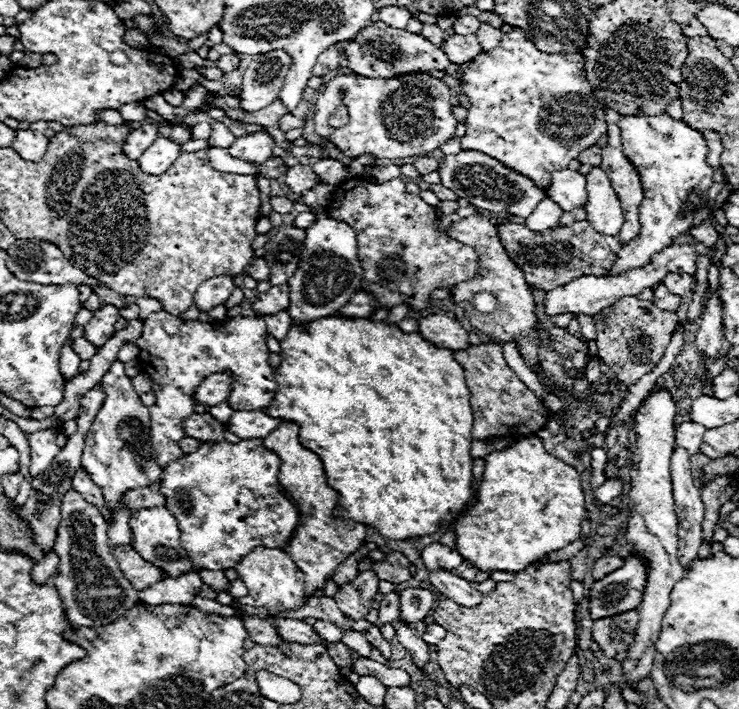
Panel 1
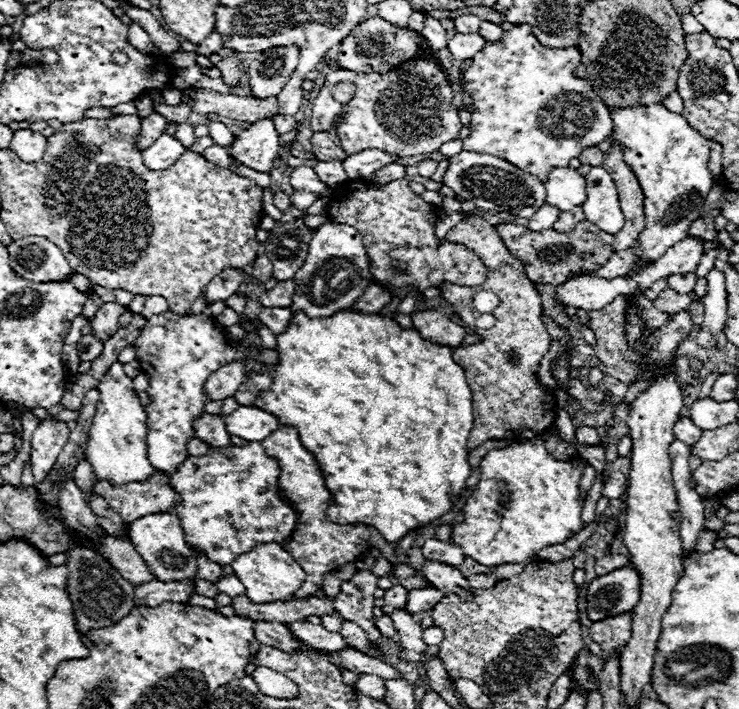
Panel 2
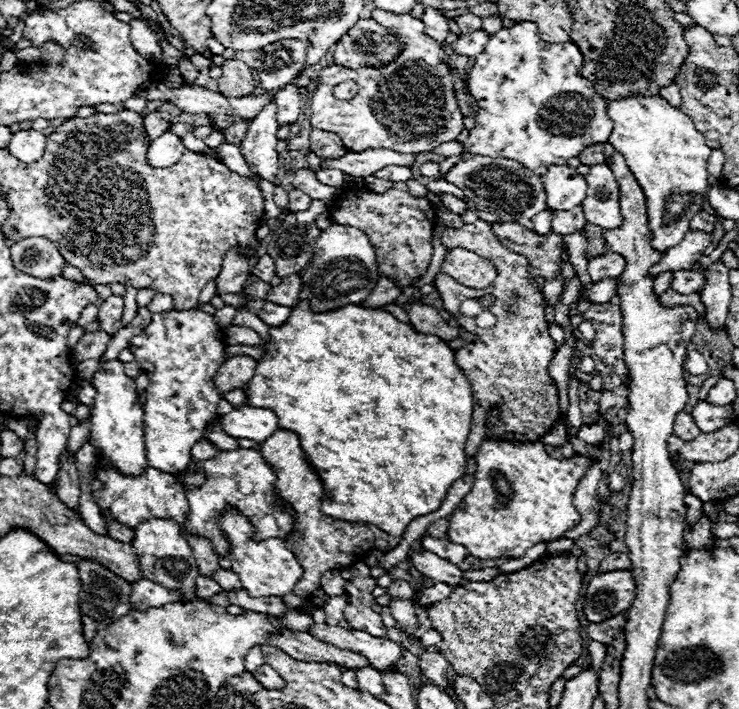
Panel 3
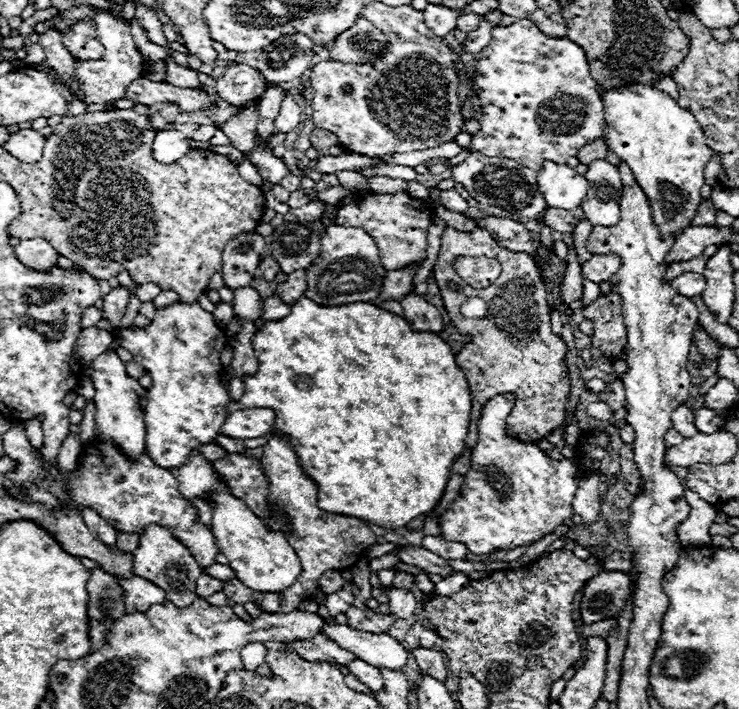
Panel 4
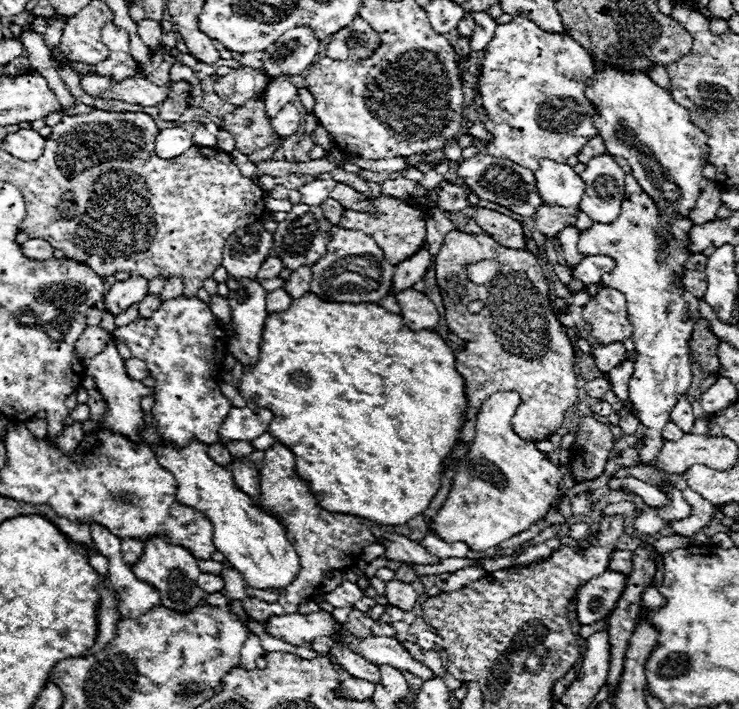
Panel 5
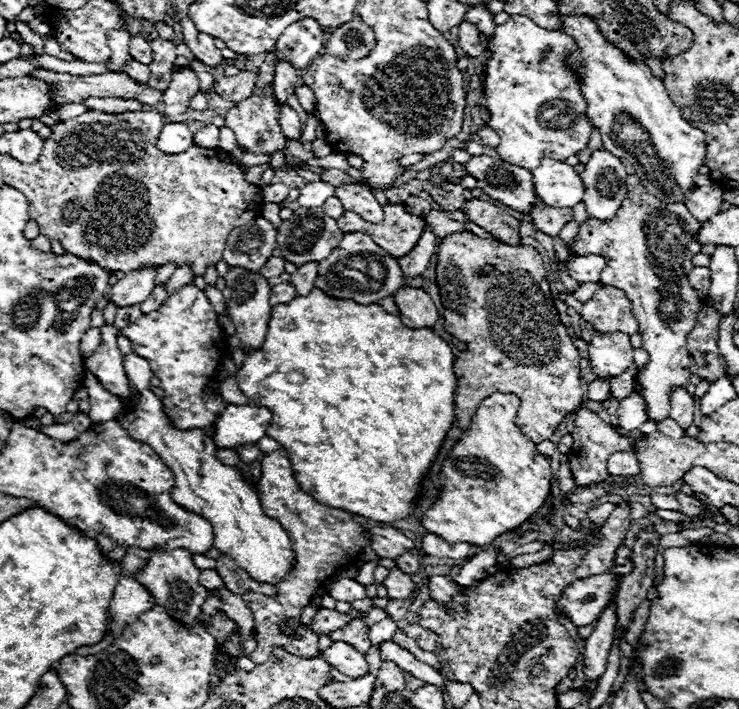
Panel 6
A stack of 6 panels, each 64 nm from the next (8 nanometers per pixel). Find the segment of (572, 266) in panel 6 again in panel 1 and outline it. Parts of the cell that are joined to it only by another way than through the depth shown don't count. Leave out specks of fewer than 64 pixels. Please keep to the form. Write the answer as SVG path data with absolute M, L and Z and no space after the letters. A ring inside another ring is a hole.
M662 114L662 116L622 116L620 130L622 130L624 154L628 156L628 160L634 164L634 168L642 176L640 180L644 186L646 200L642 200L642 204L640 204L642 232L634 240L630 240L630 244L626 244L622 248L622 252L618 252L618 258L616 258L610 274L620 274L620 272L626 272L628 268L638 268L638 266L648 264L650 256L664 250L672 238L686 234L692 220L694 220L694 214L708 206L708 190L712 186L712 166L706 162L708 146L698 130L690 128L684 122L672 120L668 114Z

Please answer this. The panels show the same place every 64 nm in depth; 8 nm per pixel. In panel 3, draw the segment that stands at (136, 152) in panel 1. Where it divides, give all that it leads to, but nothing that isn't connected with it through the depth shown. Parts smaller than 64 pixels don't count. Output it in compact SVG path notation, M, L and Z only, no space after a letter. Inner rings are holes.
M150 112L144 116L144 128L146 128L146 140L152 142L156 136L160 136L170 128L170 122L164 120L160 112Z

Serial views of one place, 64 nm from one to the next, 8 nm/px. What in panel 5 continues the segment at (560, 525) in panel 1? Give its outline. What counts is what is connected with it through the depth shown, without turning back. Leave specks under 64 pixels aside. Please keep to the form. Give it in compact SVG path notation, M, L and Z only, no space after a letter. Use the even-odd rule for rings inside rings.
M496 392L484 400L476 418L476 440L470 444L466 462L456 466L450 496L432 520L432 530L442 540L464 542L476 552L494 548L542 520L560 492L566 494L576 486L570 468L552 464L534 442L514 434L510 416L518 404L518 392Z

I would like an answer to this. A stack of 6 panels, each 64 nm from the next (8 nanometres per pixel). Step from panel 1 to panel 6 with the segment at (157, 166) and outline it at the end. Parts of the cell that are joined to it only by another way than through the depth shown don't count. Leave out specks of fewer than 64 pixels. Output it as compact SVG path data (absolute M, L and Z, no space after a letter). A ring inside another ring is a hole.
M170 122L162 128L156 146L162 154L178 154L178 152L184 152L186 148L190 148L192 144L194 144L192 132L188 130L188 126L182 122Z

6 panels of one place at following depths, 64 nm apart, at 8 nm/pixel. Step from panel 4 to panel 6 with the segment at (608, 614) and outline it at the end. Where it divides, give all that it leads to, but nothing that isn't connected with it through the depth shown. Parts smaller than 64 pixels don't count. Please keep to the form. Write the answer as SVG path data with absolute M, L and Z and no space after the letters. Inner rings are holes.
M598 574L570 584L558 602L560 612L564 612L576 626L594 624L604 608L610 604L618 584L614 574Z

